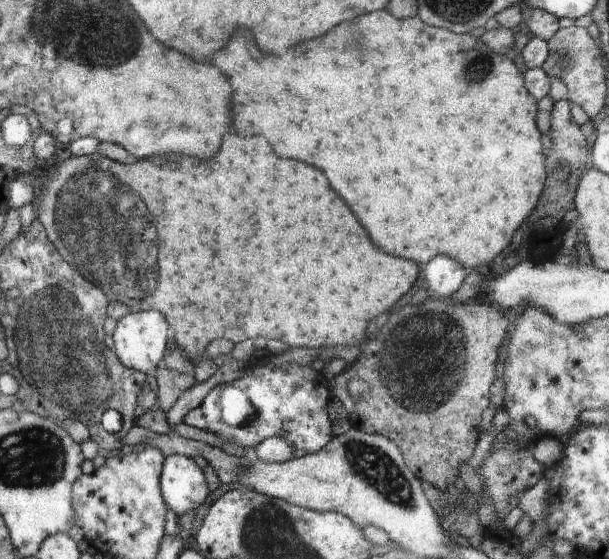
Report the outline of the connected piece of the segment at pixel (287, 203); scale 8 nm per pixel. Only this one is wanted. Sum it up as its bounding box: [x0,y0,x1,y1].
[36,132,424,361]

